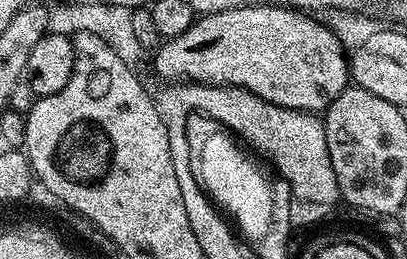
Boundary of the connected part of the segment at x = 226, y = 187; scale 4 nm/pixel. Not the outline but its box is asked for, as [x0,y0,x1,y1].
[187,117,273,243]

